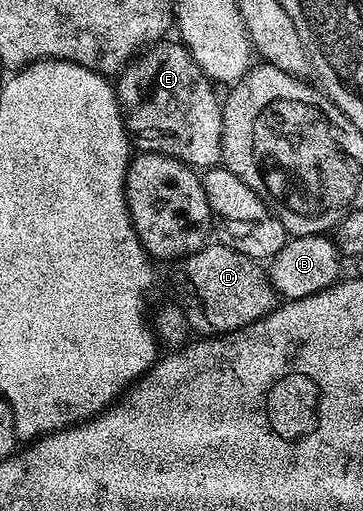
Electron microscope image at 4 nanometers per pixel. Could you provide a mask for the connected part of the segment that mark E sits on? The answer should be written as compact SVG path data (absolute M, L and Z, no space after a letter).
M164 40L159 44L146 50L136 61L124 67L122 73L119 75L118 81L118 97L120 99L121 107L124 113L132 112L132 116L127 119L129 131L134 135L134 142L141 151L149 154L165 154L171 158L177 158L180 162L185 162L187 166L193 168L216 168L221 165L222 159L220 153L222 152L222 128L224 127L224 112L222 109L221 99L216 99L216 94L213 83L204 75L202 68L192 59L192 54L184 46L183 42L179 40Z

